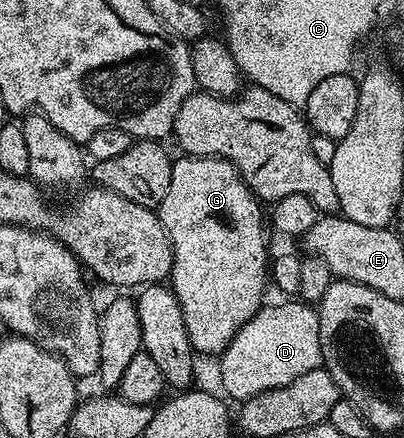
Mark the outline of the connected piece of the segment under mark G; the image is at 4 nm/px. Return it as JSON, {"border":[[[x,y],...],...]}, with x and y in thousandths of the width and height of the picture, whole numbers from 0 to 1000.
{"border":[[[446,356],[428,368],[426,400],[421,402],[421,429],[411,429],[411,447],[399,457],[391,473],[396,491],[396,509],[406,516],[408,530],[416,532],[416,546],[426,559],[426,623],[421,628],[421,660],[436,669],[441,694],[455,715],[455,737],[460,740],[460,758],[475,779],[478,801],[505,808],[527,808],[542,813],[569,785],[569,776],[579,776],[579,767],[609,737],[624,728],[644,710],[653,680],[653,644],[668,635],[668,578],[663,580],[663,562],[653,555],[653,516],[644,509],[644,470],[631,443],[621,429],[609,422],[594,406],[594,395],[584,388],[577,370],[562,370],[554,361],[488,361],[483,356]]]}

